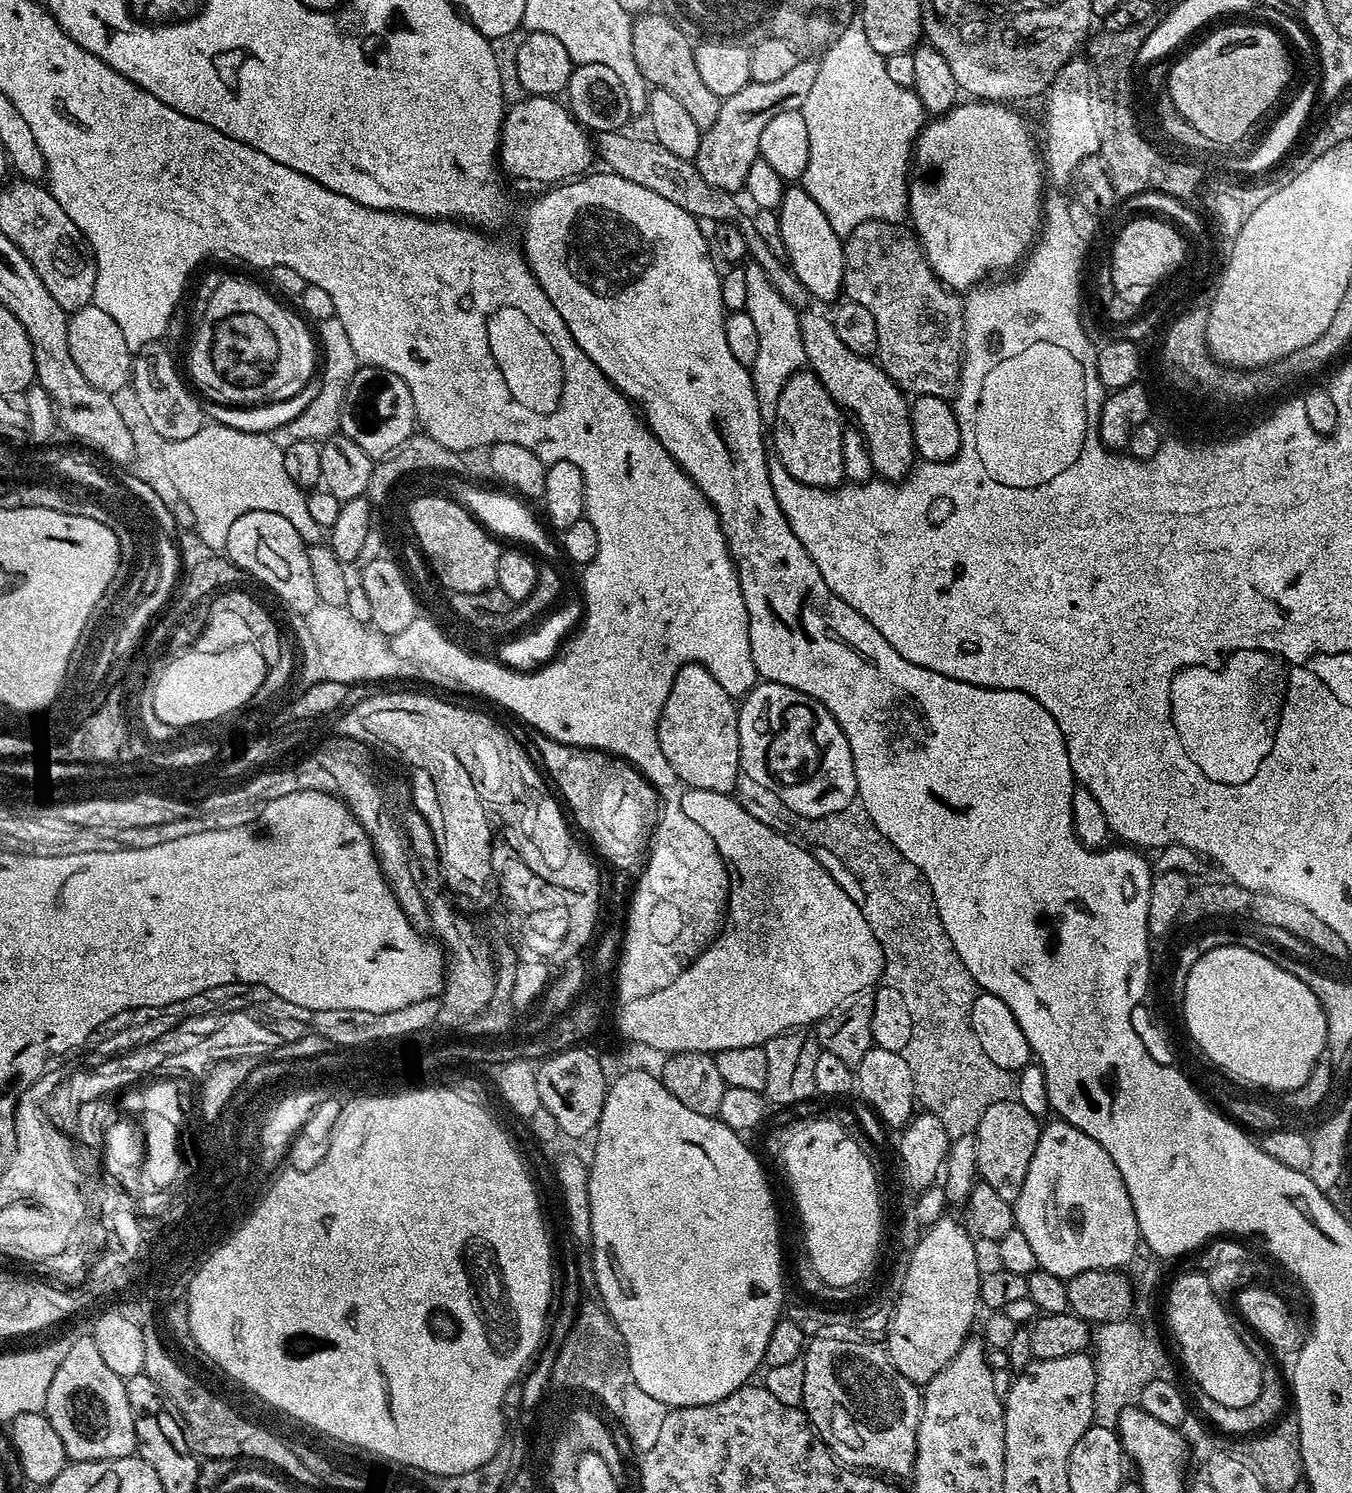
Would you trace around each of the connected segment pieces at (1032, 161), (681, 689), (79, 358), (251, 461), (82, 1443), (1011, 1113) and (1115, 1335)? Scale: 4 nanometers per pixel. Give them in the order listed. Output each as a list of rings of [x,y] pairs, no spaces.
[[[973,99],[972,104],[957,103],[955,108],[929,119],[916,138],[916,146],[912,150],[910,165],[910,179],[908,182],[908,214],[911,227],[914,229],[920,245],[924,248],[924,256],[930,262],[936,277],[943,284],[953,290],[971,290],[977,284],[987,281],[991,272],[1004,272],[1007,268],[1015,269],[1027,257],[1034,241],[1037,239],[1042,223],[1042,205],[1046,195],[1044,180],[1046,181],[1046,168],[1042,163],[1038,144],[1032,141],[1032,132],[1028,124],[1015,112],[1015,107],[1004,102],[989,102],[987,100]]]
[[[683,664],[674,678],[674,686],[660,711],[660,720],[654,734],[666,762],[674,770],[676,780],[688,788],[714,790],[731,793],[736,780],[742,775],[740,770],[740,743],[738,742],[738,704],[728,689],[721,686],[700,664]]]
[[[94,303],[82,306],[68,318],[68,345],[70,358],[82,370],[82,378],[90,382],[98,390],[109,394],[129,387],[132,379],[133,349],[126,346],[126,338],[122,338],[122,330],[118,330],[118,322],[110,318],[103,310],[98,310]]]
[[[215,422],[205,423],[204,427],[208,430],[208,488],[177,490],[183,507],[188,507],[189,514],[196,519],[197,538],[209,548],[207,550],[209,553],[223,553],[226,538],[230,534],[230,526],[234,526],[234,522],[242,514],[254,510],[270,510],[274,514],[282,514],[282,518],[286,518],[286,522],[290,522],[290,526],[298,530],[305,544],[311,546],[321,543],[322,529],[318,526],[318,522],[314,522],[314,518],[310,518],[307,495],[291,480],[290,475],[286,474],[281,445],[279,443],[276,445],[271,435],[263,432],[243,432]]]
[[[84,1334],[81,1340],[73,1339],[69,1343],[66,1358],[54,1370],[54,1382],[46,1390],[43,1410],[58,1438],[62,1438],[69,1461],[109,1460],[131,1456],[137,1451],[134,1418],[130,1414],[130,1402],[126,1402],[124,1381],[125,1377],[114,1374],[106,1366],[91,1335]]]
[[[1009,1098],[994,1102],[978,1122],[974,1133],[976,1138],[976,1170],[979,1179],[989,1184],[993,1190],[1009,1202],[1014,1202],[1022,1190],[1022,1182],[1026,1182],[1026,1174],[1030,1170],[1030,1158],[1034,1158],[1034,1150],[1038,1146],[1038,1138],[1042,1124],[1037,1116],[1030,1114],[1019,1099]]]
[[[1129,1318],[1101,1325],[1092,1348],[1095,1366],[1093,1423],[1115,1429],[1121,1413],[1139,1401],[1146,1382],[1150,1380],[1177,1381],[1176,1370],[1167,1354],[1154,1340],[1149,1340],[1139,1321]]]

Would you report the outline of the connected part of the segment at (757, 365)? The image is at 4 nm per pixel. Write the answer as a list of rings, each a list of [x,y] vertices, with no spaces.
[[[749,263],[744,268],[744,285],[746,286],[746,306],[744,311],[750,314],[758,333],[758,358],[754,358],[752,381],[754,394],[758,398],[760,419],[770,422],[776,417],[778,394],[782,394],[782,386],[795,372],[805,367],[804,351],[802,350],[802,332],[800,319],[795,307],[787,304],[771,285],[770,280],[762,270],[762,266]]]

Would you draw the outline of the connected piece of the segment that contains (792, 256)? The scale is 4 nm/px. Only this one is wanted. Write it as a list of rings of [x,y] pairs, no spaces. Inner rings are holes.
[[[788,186],[784,189],[778,215],[788,268],[813,301],[835,301],[835,296],[841,295],[844,286],[844,240],[834,230],[834,226],[830,226],[828,213],[822,211],[804,187]]]

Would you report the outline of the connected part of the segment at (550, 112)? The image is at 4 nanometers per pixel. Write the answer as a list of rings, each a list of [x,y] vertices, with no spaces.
[[[525,95],[523,99],[505,111],[500,131],[499,167],[509,177],[541,180],[544,186],[555,186],[583,177],[593,167],[593,137],[559,99],[534,95]]]

